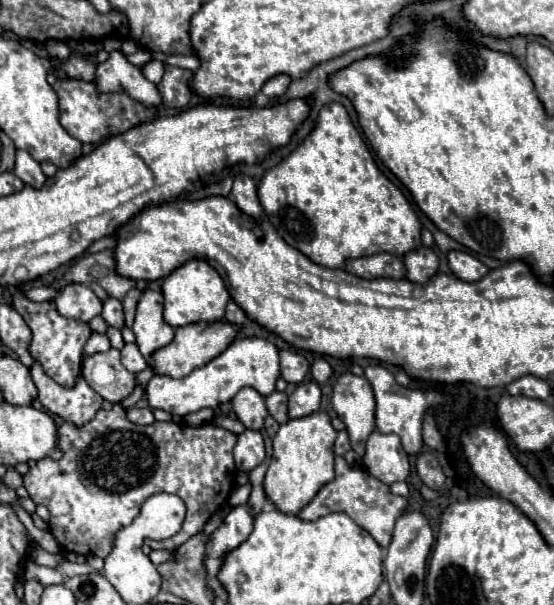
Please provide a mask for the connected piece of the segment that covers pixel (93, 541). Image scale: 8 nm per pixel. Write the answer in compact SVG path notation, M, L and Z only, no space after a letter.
M113 404L111 410L99 410L95 418L83 426L63 422L59 426L59 448L63 450L63 458L39 460L23 480L31 500L47 506L51 512L49 532L59 544L69 552L101 558L111 552L115 534L131 524L141 504L151 494L177 494L187 506L183 534L167 542L151 542L151 548L177 550L183 542L201 532L203 524L233 492L235 442L237 434L213 422L197 428L179 426L175 422L139 426L125 418L121 404Z

